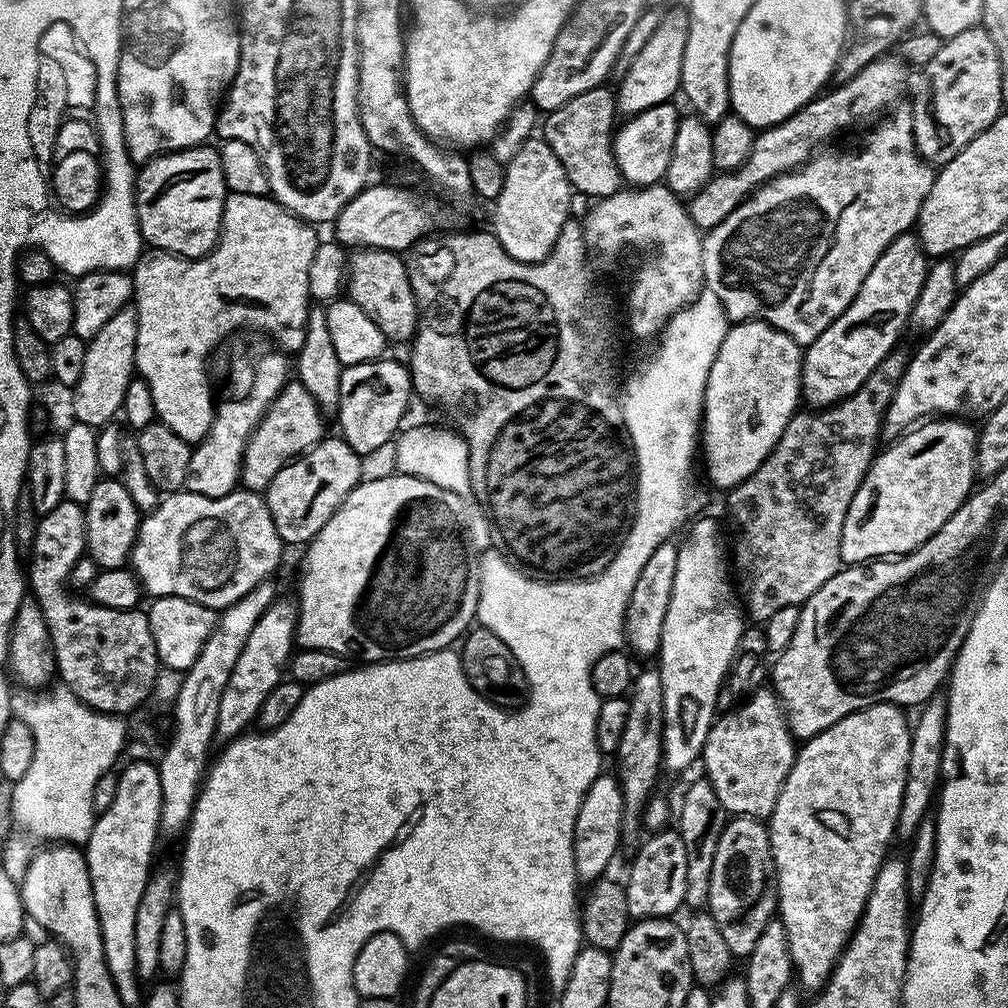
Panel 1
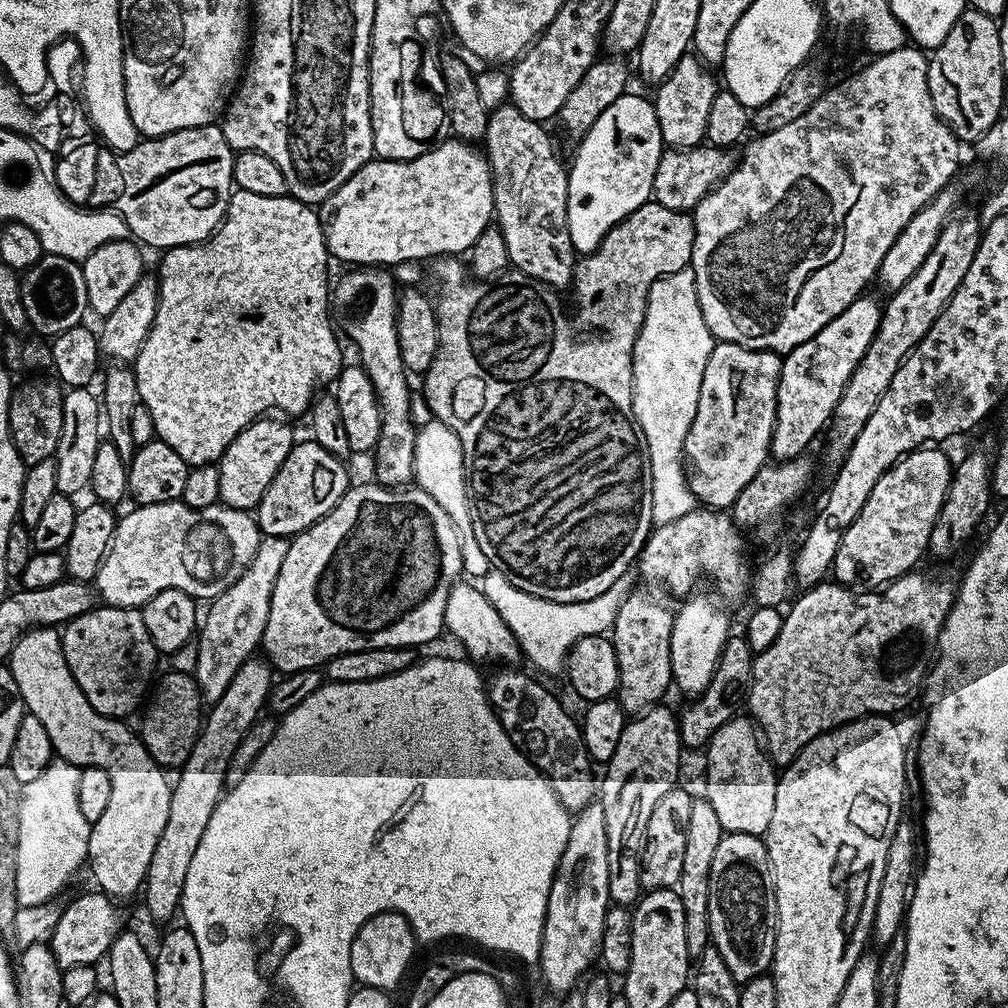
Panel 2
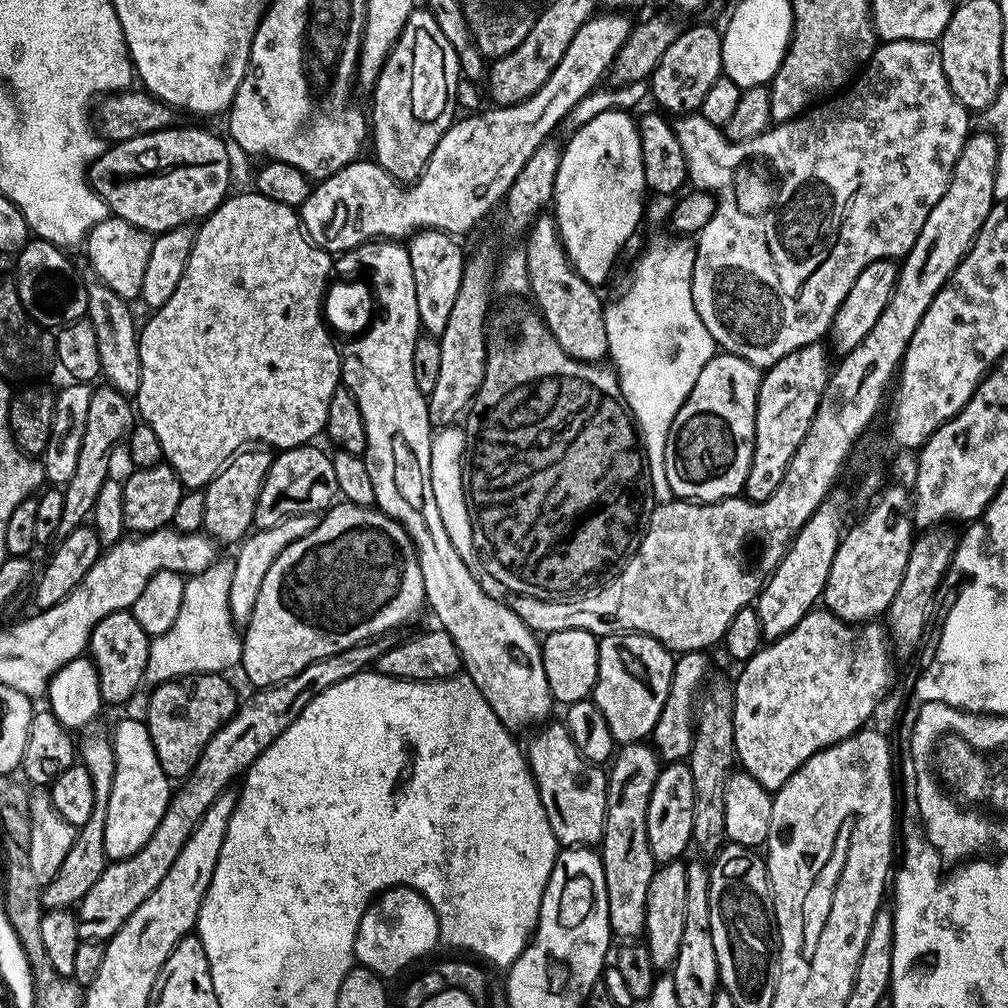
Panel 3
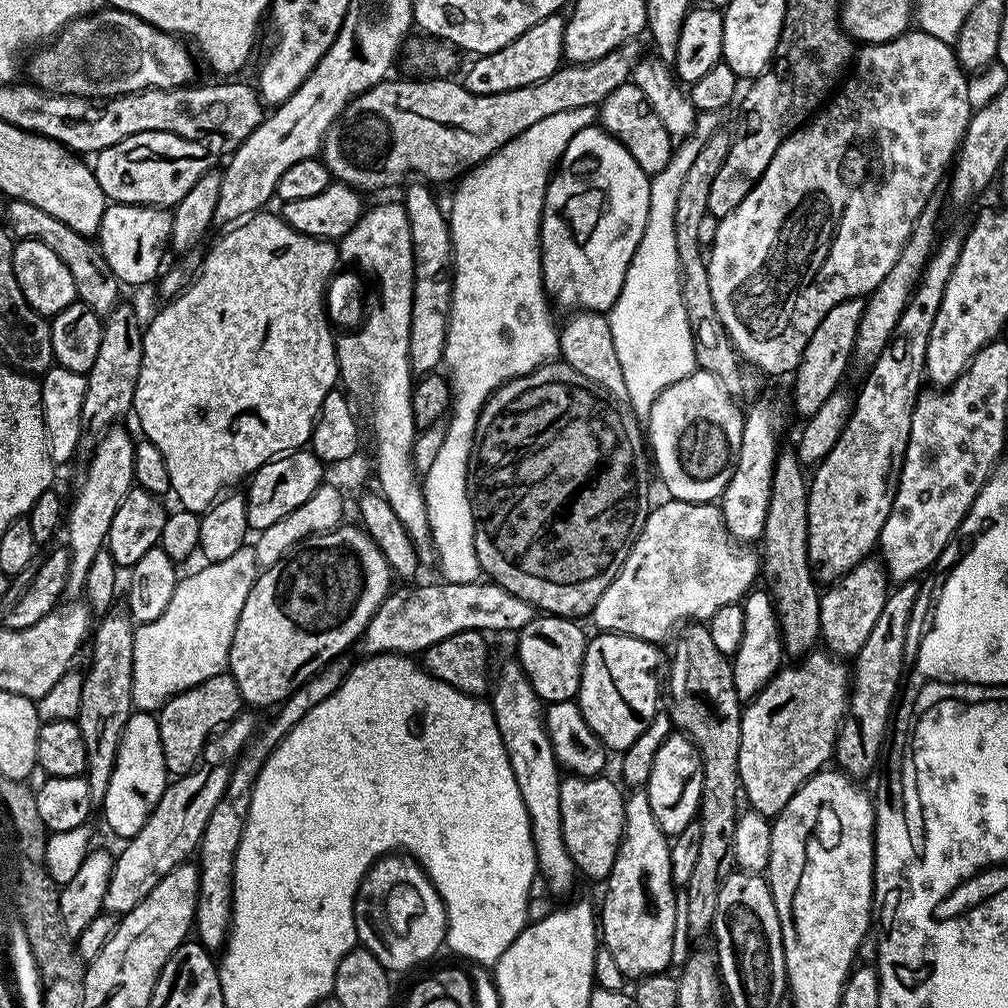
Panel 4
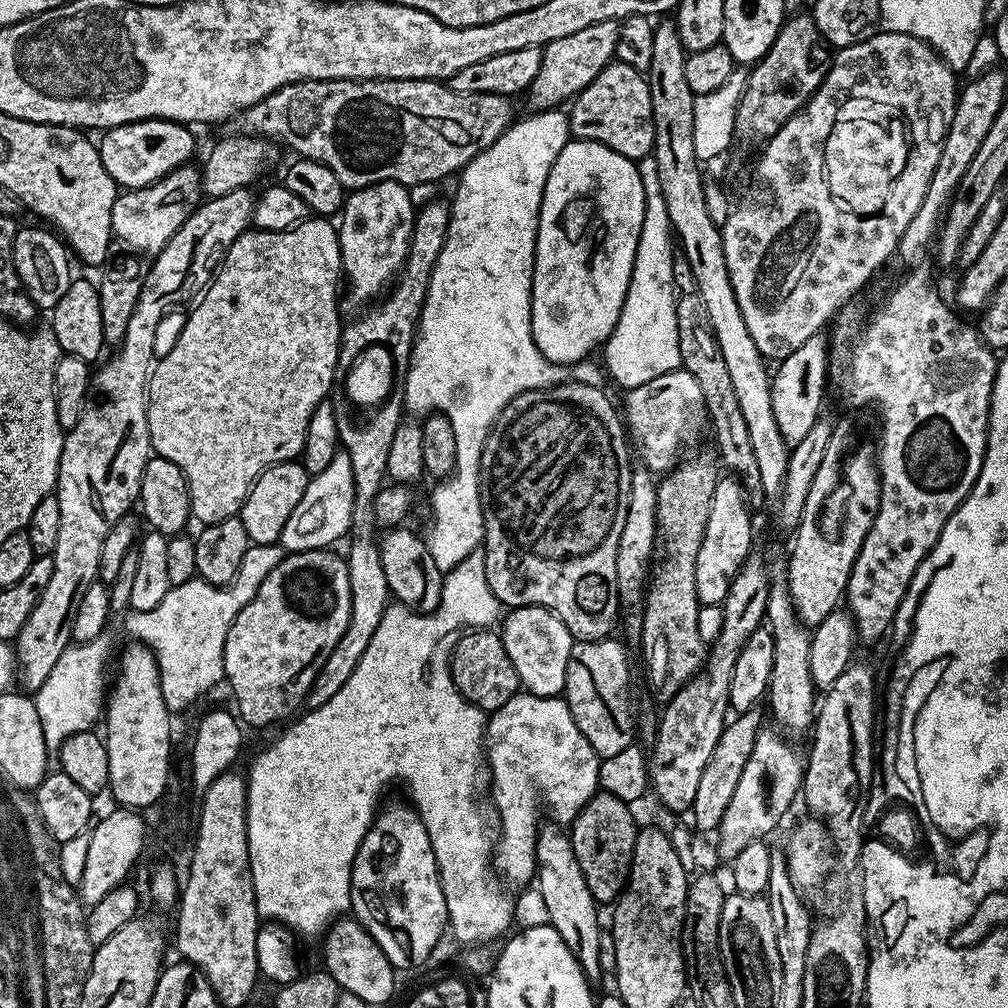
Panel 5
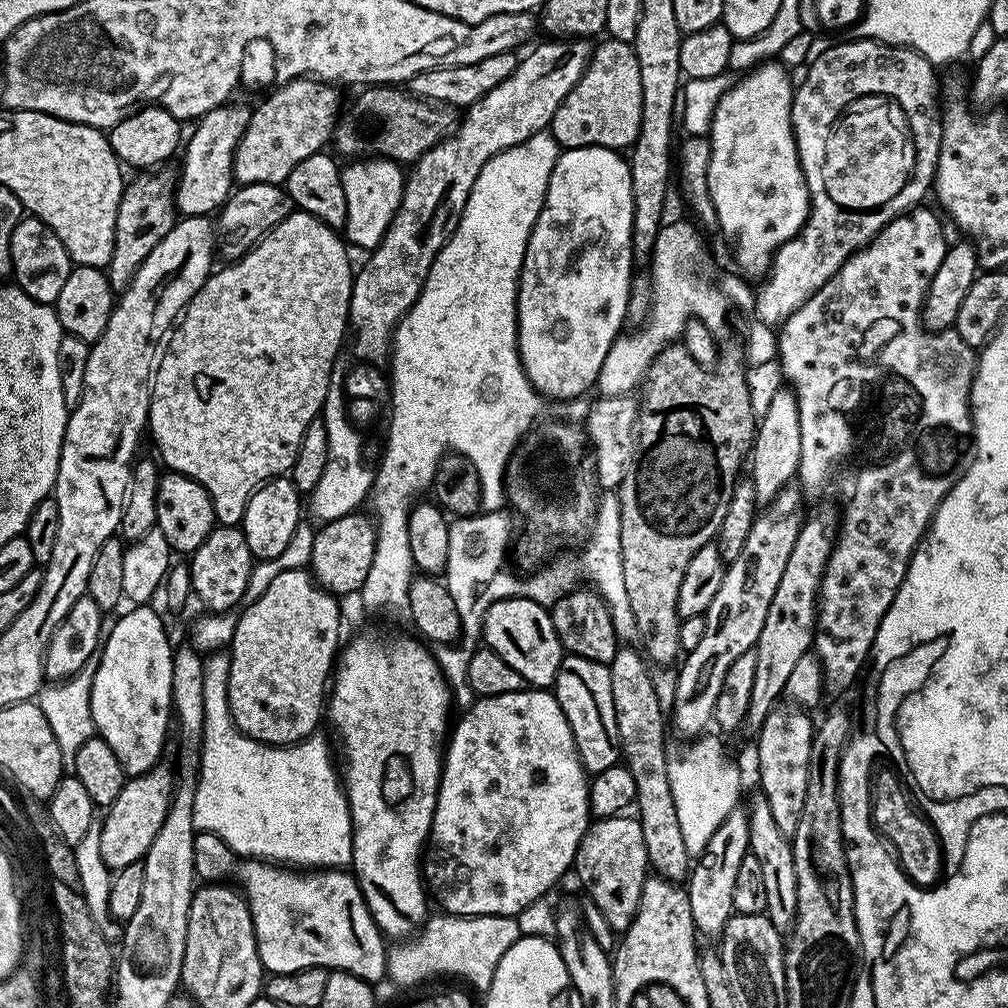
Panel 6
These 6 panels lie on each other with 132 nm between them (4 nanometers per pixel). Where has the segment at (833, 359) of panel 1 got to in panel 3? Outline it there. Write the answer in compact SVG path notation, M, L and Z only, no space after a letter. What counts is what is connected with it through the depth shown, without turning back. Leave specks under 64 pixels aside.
M820 342L802 346L786 354L786 358L772 365L760 377L754 454L743 490L743 495L749 500L770 498L770 494L774 494L774 490L782 486L782 478L790 466L790 458L794 458L794 450L798 450L802 438L806 438L810 430L830 375L829 349L824 349L824 346Z

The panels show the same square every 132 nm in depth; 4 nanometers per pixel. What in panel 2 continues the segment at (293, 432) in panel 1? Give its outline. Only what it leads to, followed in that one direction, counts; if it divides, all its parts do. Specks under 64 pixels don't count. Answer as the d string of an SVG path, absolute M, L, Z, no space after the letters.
M265 414L243 430L224 447L224 452L218 461L218 494L219 503L226 508L237 508L243 512L252 512L260 507L262 498L274 482L274 474L286 462L290 454L294 437L292 428L284 418L271 420L271 415Z

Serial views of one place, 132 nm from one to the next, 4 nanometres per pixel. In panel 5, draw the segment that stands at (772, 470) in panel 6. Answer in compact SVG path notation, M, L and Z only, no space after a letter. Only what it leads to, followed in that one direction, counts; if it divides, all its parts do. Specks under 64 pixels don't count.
M823 335L811 336L794 354L779 361L771 373L772 405L774 406L774 422L778 422L778 430L789 446L794 446L806 438L810 426L821 419L820 407L824 404L824 387L828 384L828 368L830 369L830 344Z

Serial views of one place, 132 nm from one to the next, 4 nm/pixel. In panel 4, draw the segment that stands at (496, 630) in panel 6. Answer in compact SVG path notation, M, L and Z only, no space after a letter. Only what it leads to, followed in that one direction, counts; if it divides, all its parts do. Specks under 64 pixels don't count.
M551 614L537 615L525 628L520 629L516 640L515 659L528 675L530 686L541 701L557 704L563 700L576 700L580 694L580 671L584 661L586 635L575 619Z

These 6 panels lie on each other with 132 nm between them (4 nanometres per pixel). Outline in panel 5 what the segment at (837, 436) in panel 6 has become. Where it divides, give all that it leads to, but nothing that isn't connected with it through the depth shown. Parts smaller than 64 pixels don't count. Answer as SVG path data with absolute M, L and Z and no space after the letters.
M916 268L904 276L904 281L889 294L884 300L884 305L873 314L864 328L864 333L856 340L852 348L852 335L856 332L856 308L852 302L845 303L839 309L838 319L835 321L836 329L830 335L830 360L833 365L848 364L848 373L845 374L841 390L844 396L860 408L863 404L877 404L880 407L880 448L878 444L878 471L880 473L880 505L876 511L874 522L866 534L866 542L862 542L860 557L854 562L854 570L850 570L848 579L848 591L846 593L846 608L852 617L852 623L856 626L856 635L859 643L872 644L882 636L889 635L892 620L896 616L898 606L914 578L920 563L930 554L930 550L938 542L946 522L958 510L958 506L970 494L978 474L982 470L984 451L988 445L988 415L990 414L990 402L992 401L992 387L996 381L996 365L998 363L997 353L987 348L979 331L968 324L963 324L954 313L948 309L948 304L940 300L940 296L932 286L932 272L928 268Z

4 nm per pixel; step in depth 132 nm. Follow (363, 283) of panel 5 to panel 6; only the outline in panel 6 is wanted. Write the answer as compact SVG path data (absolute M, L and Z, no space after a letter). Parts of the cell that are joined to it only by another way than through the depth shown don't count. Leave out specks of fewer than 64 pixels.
M356 158L341 167L340 177L342 190L346 190L346 222L342 229L343 235L353 249L354 247L365 248L365 250L374 249L378 246L378 242L382 242L402 202L406 179L405 169L395 160Z

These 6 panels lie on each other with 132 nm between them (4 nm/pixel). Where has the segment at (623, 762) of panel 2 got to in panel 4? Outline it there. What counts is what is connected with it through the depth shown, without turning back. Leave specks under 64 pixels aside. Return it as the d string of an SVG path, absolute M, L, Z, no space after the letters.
M632 790L627 793L624 802L624 833L622 834L622 842L618 850L618 856L614 858L614 866L610 870L606 881L608 889L604 892L604 905L598 908L598 932L602 937L603 947L610 950L610 954L614 954L614 963L618 965L618 970L622 970L622 974L626 978L639 978L642 976L653 976L659 972L668 972L670 966L668 963L672 960L672 951L676 948L676 920L678 924L678 892L672 883L672 871L670 870L670 840L664 835L664 831L658 826L658 818L654 818L654 809L650 806L650 798L647 791Z

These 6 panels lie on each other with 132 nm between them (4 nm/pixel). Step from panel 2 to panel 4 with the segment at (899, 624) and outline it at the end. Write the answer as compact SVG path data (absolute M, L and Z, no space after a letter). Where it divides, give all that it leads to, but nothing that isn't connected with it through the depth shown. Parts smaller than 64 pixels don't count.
M813 650L797 659L772 677L765 688L753 700L743 705L740 713L742 722L742 746L738 750L738 770L742 796L749 800L751 811L775 818L794 798L794 794L815 772L825 767L827 760L833 759L836 750L836 735L844 723L844 713L848 711L850 695L850 668L843 659L827 650Z

